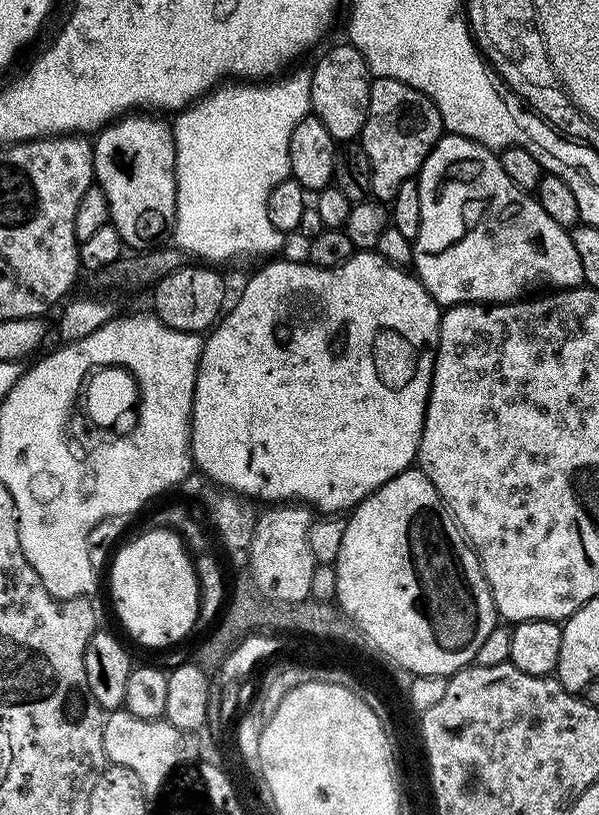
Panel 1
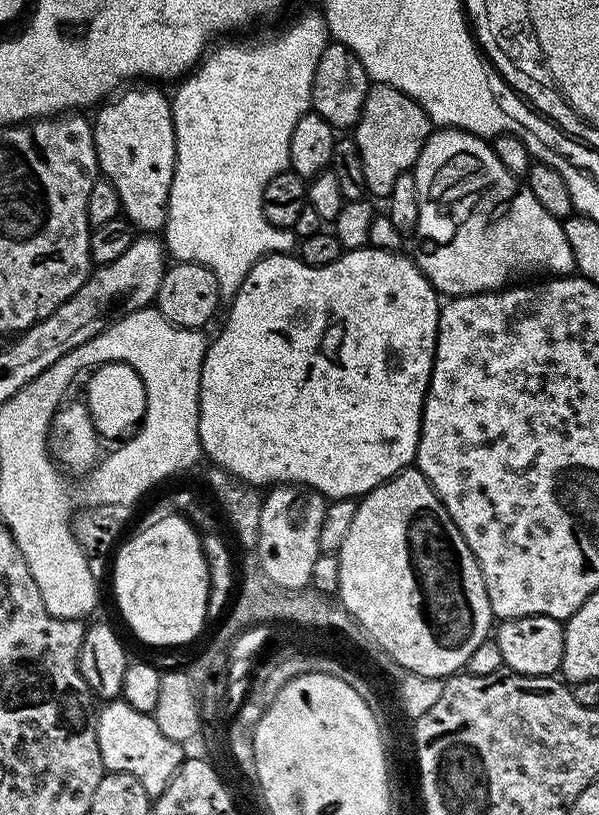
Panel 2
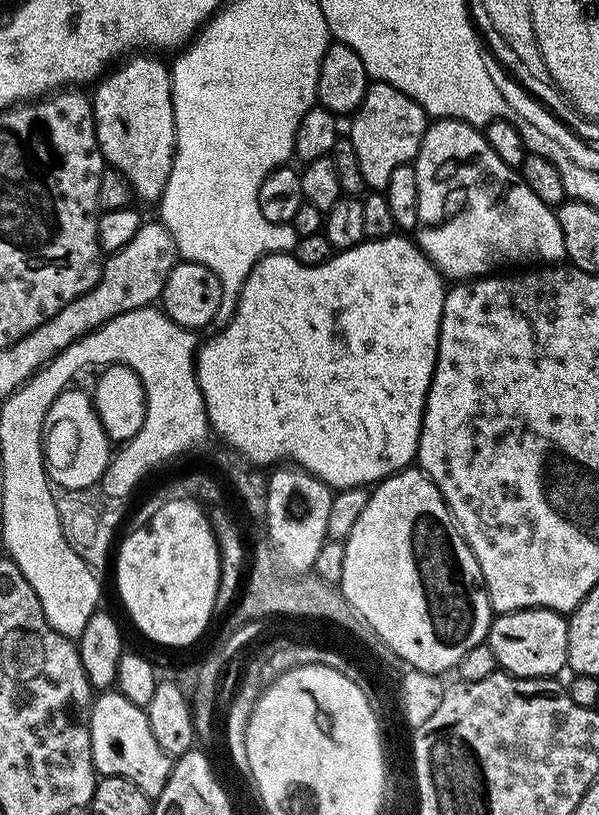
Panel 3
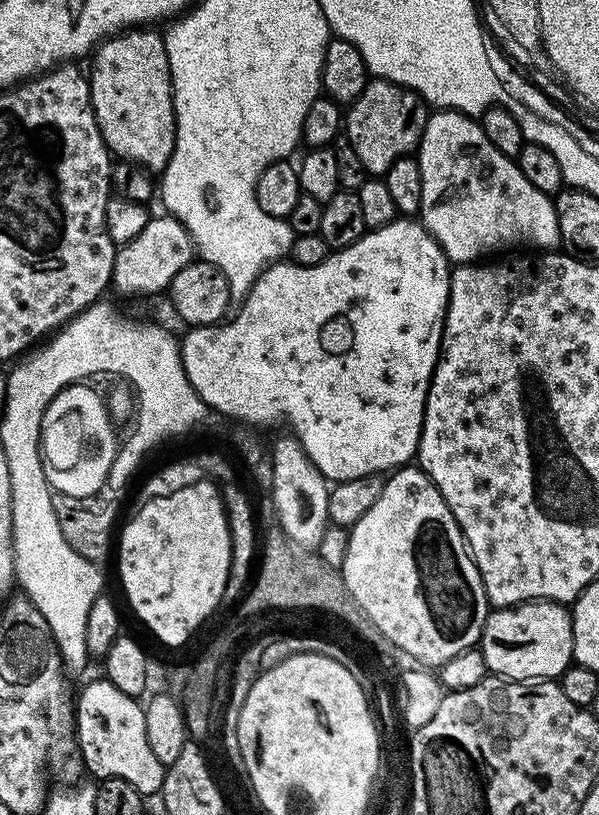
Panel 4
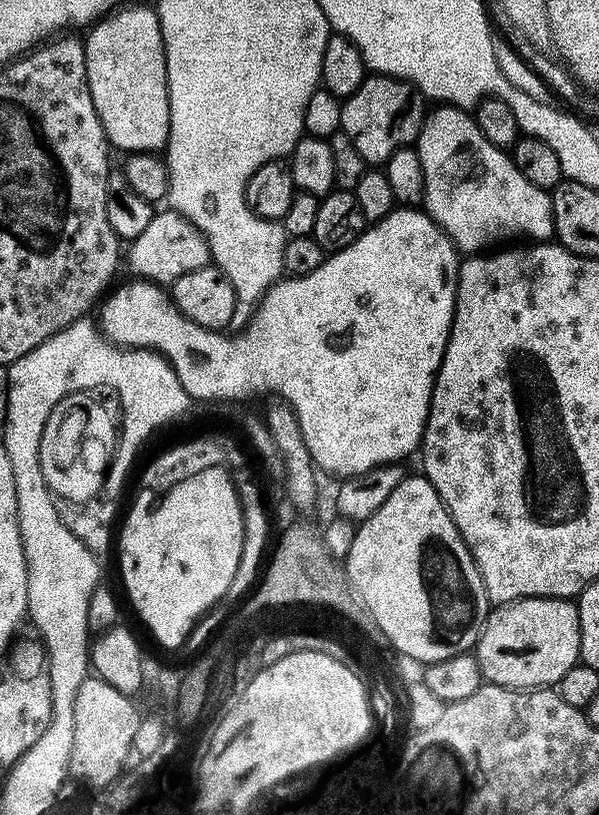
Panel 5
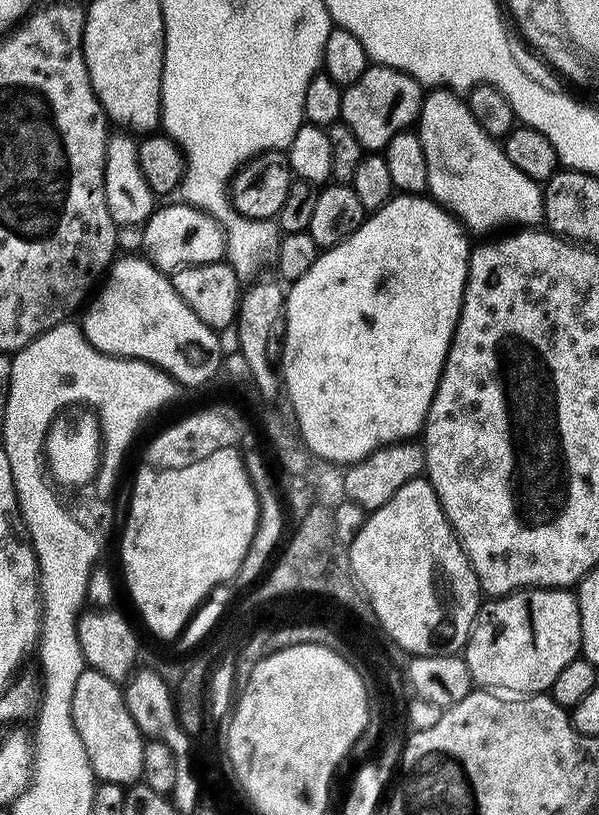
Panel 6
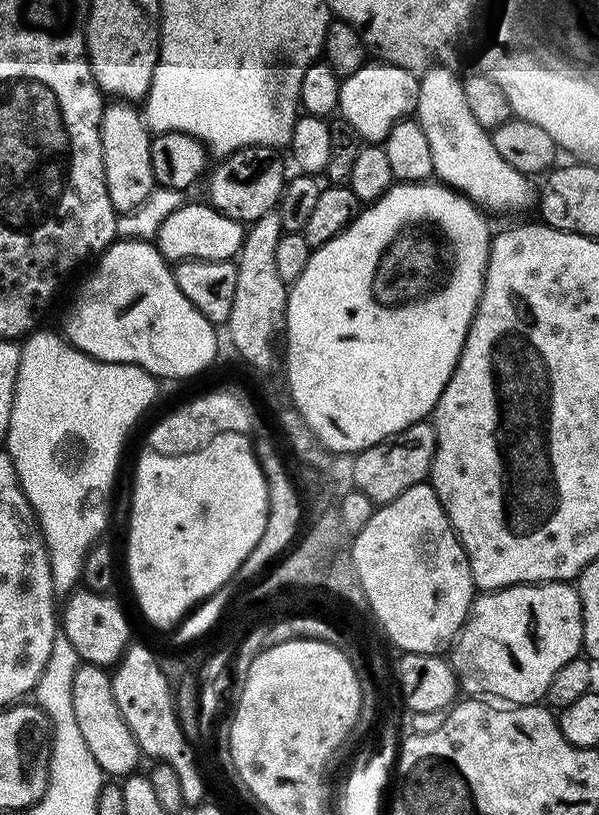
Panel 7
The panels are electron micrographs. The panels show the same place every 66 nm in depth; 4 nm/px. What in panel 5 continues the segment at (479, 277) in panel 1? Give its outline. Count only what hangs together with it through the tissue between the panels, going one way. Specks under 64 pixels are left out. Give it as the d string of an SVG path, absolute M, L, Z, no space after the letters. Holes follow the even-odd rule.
M436 106L427 113L414 147L424 171L423 207L464 254L476 254L495 240L529 236L532 242L553 239L552 198L520 173L511 155L491 144L475 119L460 106Z

